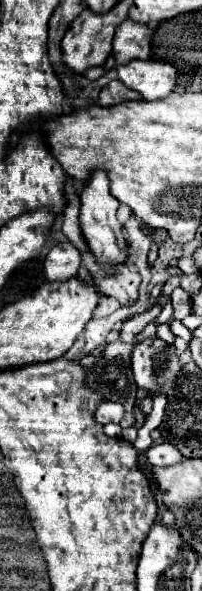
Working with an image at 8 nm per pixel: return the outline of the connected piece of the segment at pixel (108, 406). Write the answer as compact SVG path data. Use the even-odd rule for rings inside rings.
M103 401L95 413L93 413L95 421L101 423L101 425L107 425L107 423L119 423L123 419L123 407L119 403L111 403L111 401Z

